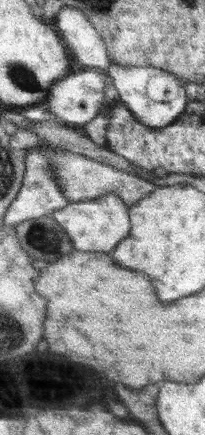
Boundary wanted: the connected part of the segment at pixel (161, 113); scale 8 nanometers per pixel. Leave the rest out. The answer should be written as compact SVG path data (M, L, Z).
M112 63L106 75L112 78L116 98L132 114L133 118L143 126L163 128L175 121L187 102L183 82L178 81L170 72L154 67L124 67Z

